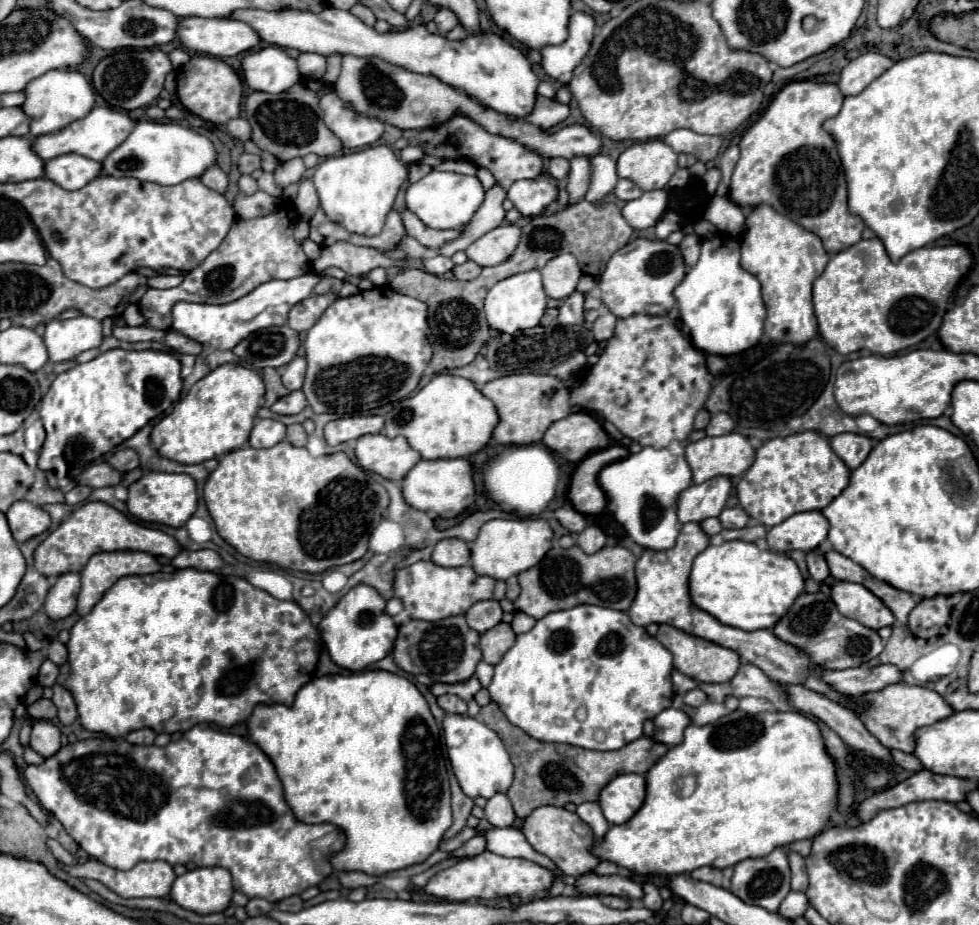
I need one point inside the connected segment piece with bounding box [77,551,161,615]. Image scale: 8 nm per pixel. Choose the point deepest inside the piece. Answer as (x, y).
(103, 569)

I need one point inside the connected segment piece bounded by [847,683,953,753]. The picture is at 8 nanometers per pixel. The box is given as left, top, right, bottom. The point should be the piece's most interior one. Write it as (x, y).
(891, 715)

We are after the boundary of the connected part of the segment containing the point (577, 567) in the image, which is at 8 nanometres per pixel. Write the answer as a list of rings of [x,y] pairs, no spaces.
[[[577,545],[571,549],[553,547],[539,565],[517,575],[521,595],[513,601],[515,609],[541,619],[547,613],[571,609],[577,605],[601,605],[627,611],[635,599],[635,555],[625,547],[603,547],[595,555],[583,553]]]

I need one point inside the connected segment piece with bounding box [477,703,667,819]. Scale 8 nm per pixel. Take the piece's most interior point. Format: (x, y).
(545, 774)

